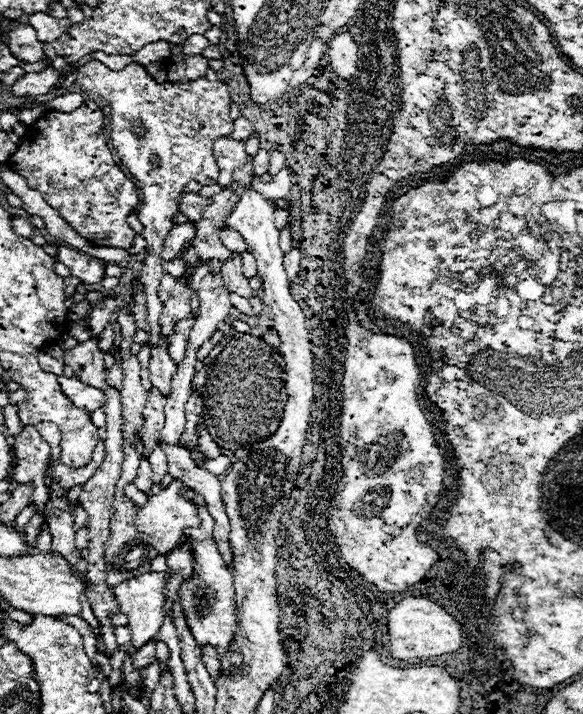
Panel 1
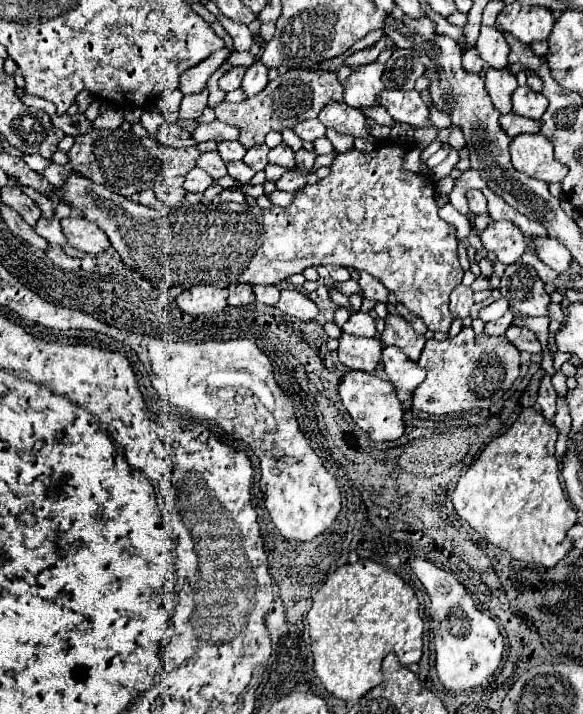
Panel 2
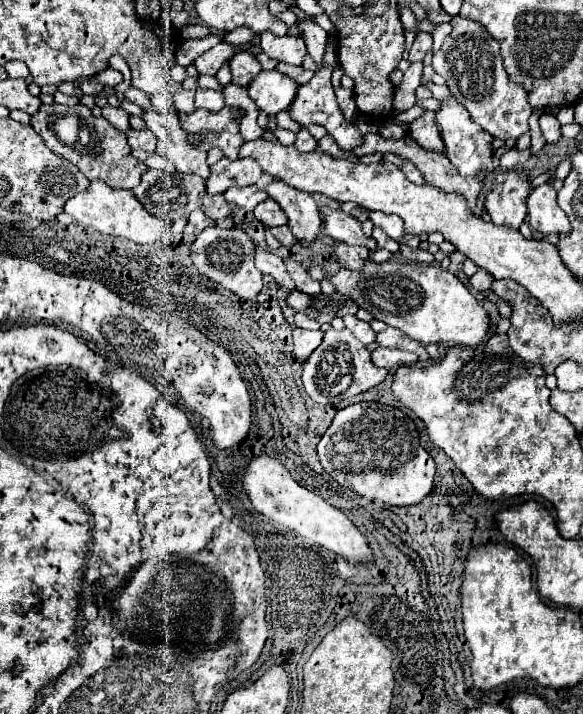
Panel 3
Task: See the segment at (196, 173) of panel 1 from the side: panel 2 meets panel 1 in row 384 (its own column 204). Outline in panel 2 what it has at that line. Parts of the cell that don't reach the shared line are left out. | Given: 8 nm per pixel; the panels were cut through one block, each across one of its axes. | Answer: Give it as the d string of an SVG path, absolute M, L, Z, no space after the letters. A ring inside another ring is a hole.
M204 152L204 154L200 156L198 168L206 170L214 180L226 176L226 164L224 164L224 160L220 158L218 152Z

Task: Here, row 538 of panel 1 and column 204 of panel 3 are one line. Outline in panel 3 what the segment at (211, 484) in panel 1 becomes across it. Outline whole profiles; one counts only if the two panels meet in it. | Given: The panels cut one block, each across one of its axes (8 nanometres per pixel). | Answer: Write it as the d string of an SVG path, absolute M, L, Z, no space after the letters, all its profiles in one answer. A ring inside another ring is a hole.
M192 212L192 214L188 216L186 232L190 232L190 234L200 234L200 232L202 232L204 228L208 228L208 226L214 226L214 220L206 218L204 212Z

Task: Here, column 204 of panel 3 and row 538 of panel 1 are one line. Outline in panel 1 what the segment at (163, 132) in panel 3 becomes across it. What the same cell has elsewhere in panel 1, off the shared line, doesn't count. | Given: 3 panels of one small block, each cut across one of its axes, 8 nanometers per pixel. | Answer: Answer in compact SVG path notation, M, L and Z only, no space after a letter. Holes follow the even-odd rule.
M172 480L168 488L164 488L158 494L150 496L148 504L138 510L138 528L142 528L142 532L146 532L152 538L154 548L160 554L164 554L164 556L168 554L168 550L174 544L177 544L180 532L184 528L196 528L196 526L200 526L200 522L198 522L200 520L198 518L198 506L194 502L186 500L186 496L180 496L180 490L182 490L182 482Z

